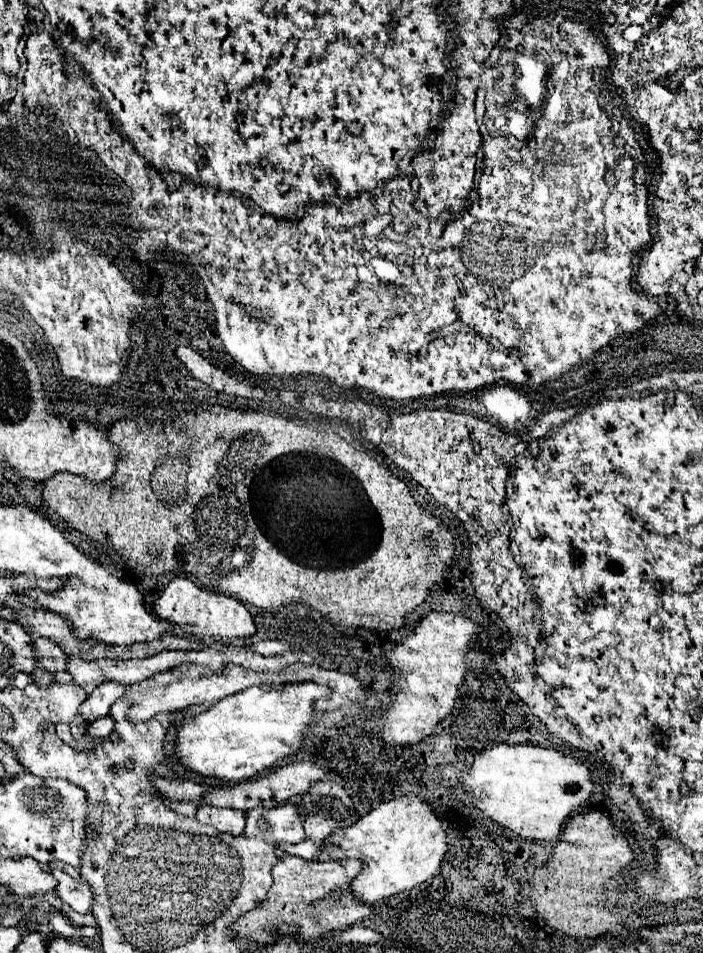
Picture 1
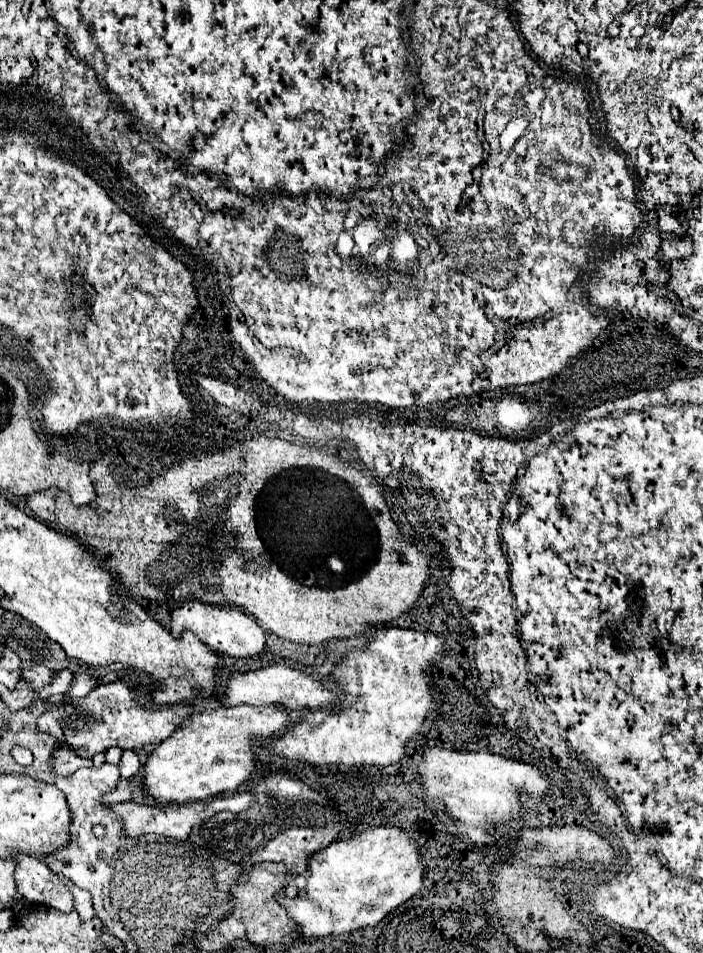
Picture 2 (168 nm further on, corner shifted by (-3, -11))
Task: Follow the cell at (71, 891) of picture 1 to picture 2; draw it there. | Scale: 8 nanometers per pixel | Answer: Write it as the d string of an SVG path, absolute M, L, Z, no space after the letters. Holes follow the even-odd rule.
M16 853L14 881L16 889L26 901L54 907L60 911L72 911L74 901L70 889L38 859L26 853Z

